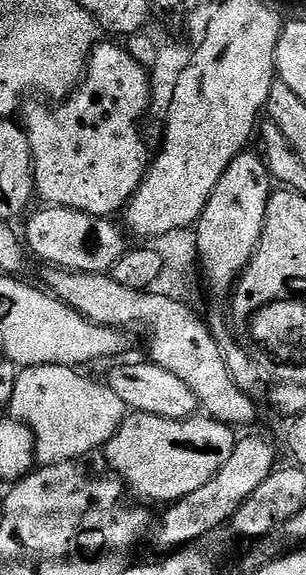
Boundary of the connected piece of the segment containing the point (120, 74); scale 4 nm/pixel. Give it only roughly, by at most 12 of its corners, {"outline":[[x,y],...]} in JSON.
{"outline":[[101,41],[32,106],[41,203],[116,216],[150,165],[149,69]]}

